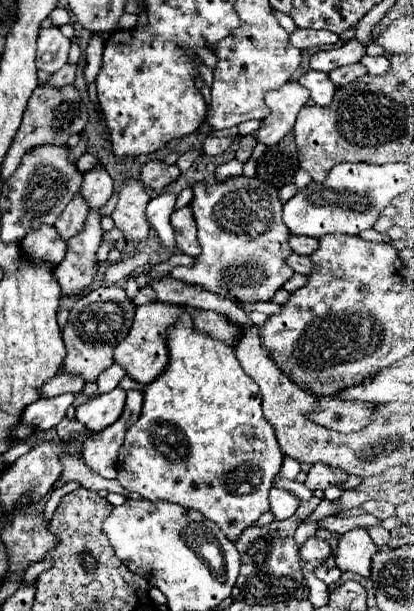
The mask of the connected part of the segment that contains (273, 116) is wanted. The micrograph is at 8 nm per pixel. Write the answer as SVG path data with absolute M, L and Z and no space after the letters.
M289 80L287 84L269 90L265 94L265 104L269 106L271 114L263 120L263 126L255 134L257 142L273 146L285 134L289 134L293 130L299 110L307 104L307 100L309 100L309 90L303 88L297 80Z

